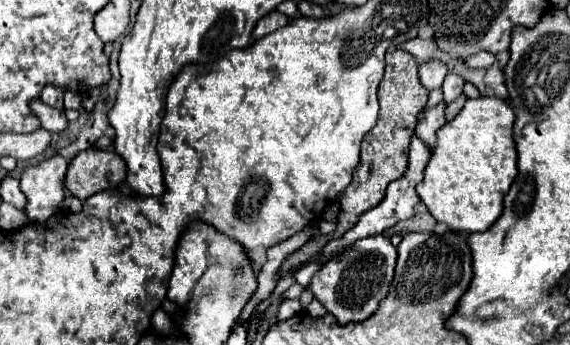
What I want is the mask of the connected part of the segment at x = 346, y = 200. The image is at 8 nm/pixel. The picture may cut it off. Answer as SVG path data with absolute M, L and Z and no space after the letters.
M398 48L398 50L392 50L386 54L386 74L378 88L378 100L380 100L380 118L378 118L376 126L364 136L360 164L354 170L354 178L352 178L350 186L340 194L340 214L338 214L336 230L330 236L318 236L318 238L308 240L298 252L294 252L282 264L280 276L286 276L296 264L306 264L310 258L314 258L318 254L318 250L322 250L322 246L326 242L330 242L332 238L340 238L344 232L348 232L358 222L362 212L380 204L380 200L386 194L386 186L392 180L402 178L402 174L406 170L406 162L408 162L408 150L410 150L416 118L428 100L428 90L424 90L418 80L418 64L414 62L414 58L408 52Z

